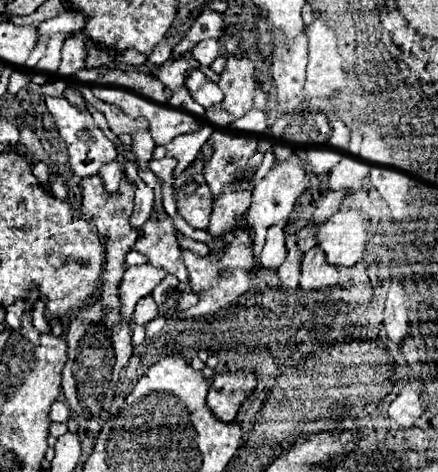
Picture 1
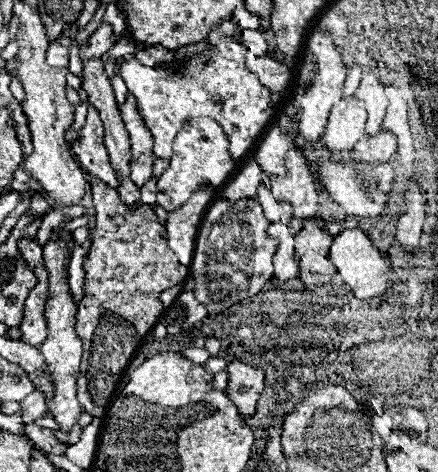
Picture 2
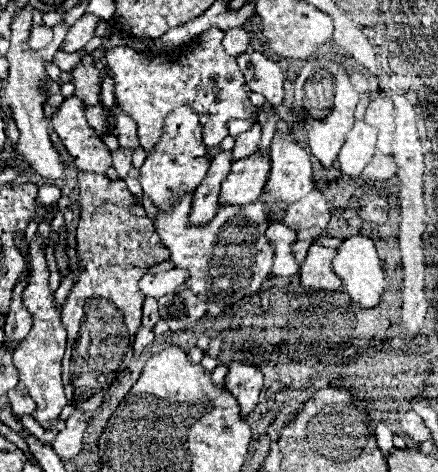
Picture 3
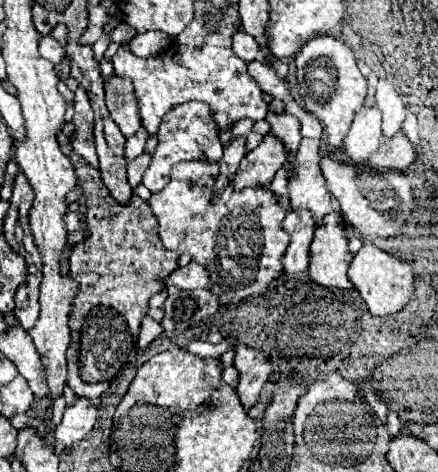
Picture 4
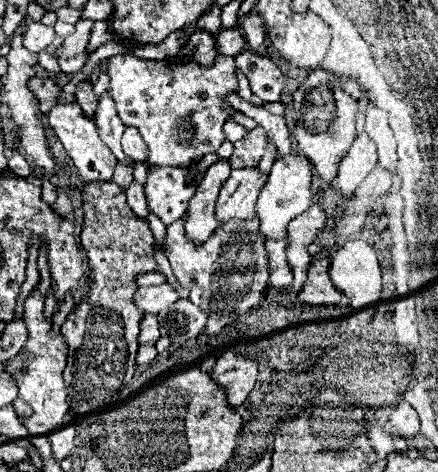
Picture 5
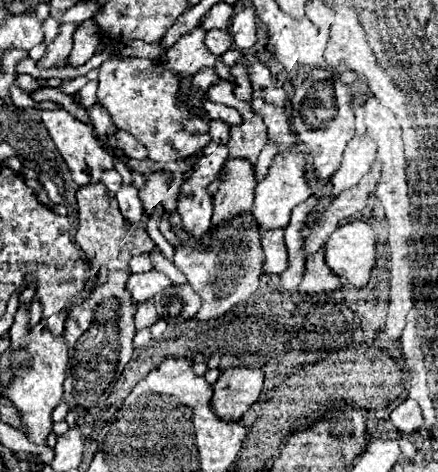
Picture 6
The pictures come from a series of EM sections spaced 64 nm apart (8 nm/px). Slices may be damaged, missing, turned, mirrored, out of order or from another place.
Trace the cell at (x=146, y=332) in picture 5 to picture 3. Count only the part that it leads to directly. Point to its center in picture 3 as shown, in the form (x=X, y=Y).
(x=150, y=315)

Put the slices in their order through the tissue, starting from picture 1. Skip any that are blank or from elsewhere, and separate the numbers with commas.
1, 6, 5, 3, 2, 4

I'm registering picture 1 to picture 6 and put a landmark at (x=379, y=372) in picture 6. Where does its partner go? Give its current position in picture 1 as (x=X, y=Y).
(x=382, y=366)

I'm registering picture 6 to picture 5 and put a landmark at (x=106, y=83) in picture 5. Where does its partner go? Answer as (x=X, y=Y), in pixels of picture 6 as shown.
(x=99, y=83)

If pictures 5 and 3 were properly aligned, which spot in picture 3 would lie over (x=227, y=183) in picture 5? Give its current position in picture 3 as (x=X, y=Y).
(x=224, y=175)

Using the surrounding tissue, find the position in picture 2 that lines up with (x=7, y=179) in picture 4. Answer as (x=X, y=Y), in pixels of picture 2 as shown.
(x=20, y=193)

